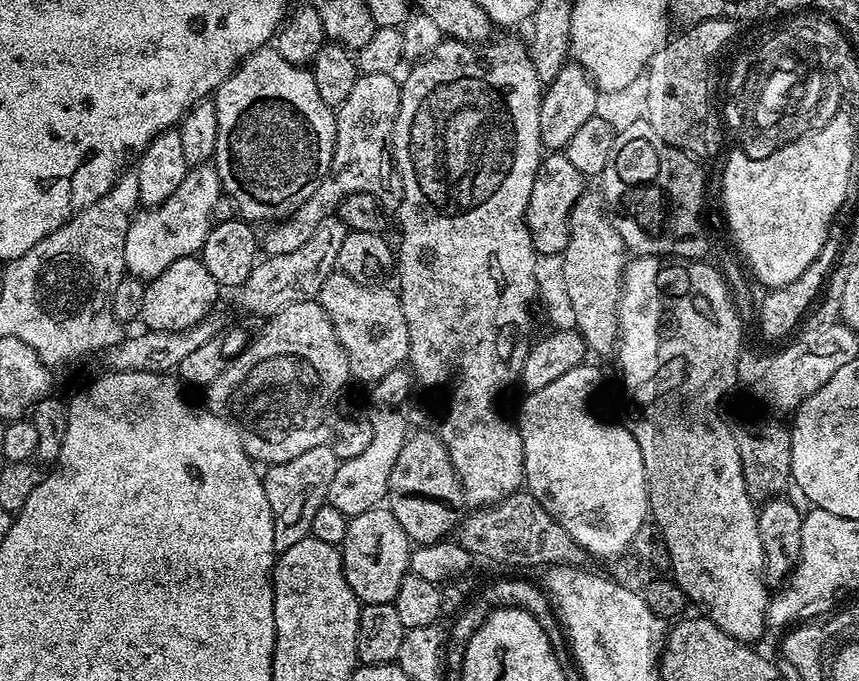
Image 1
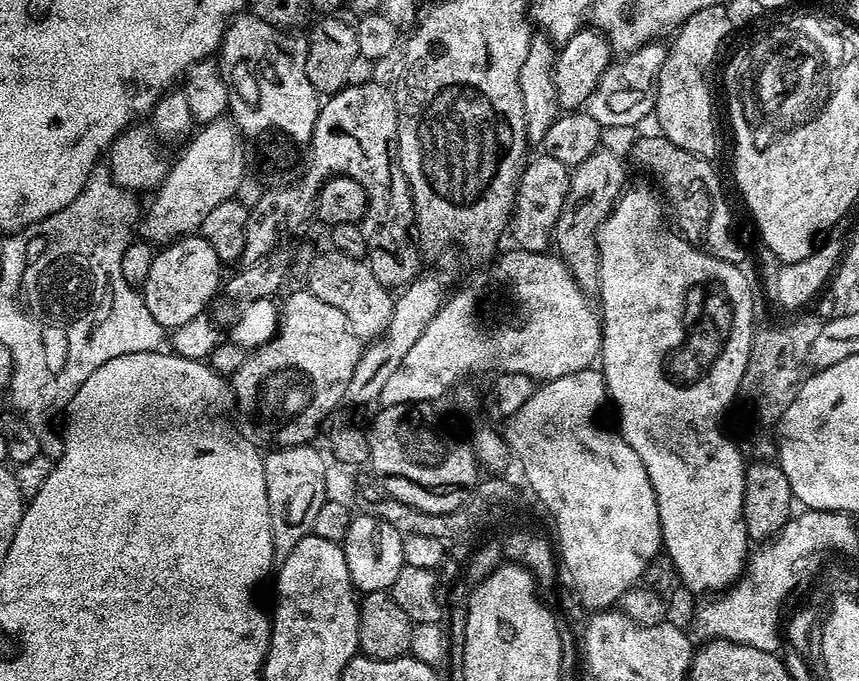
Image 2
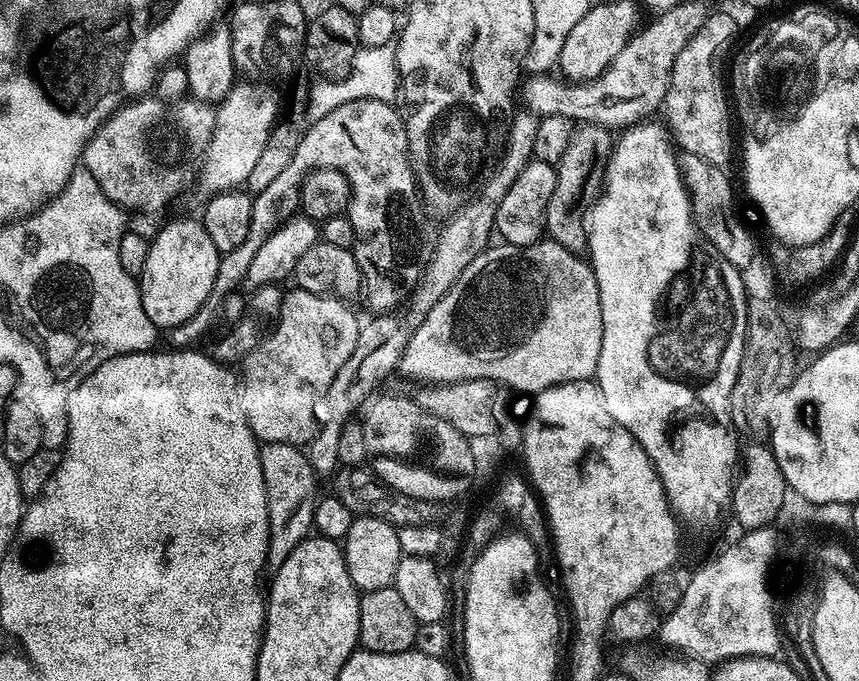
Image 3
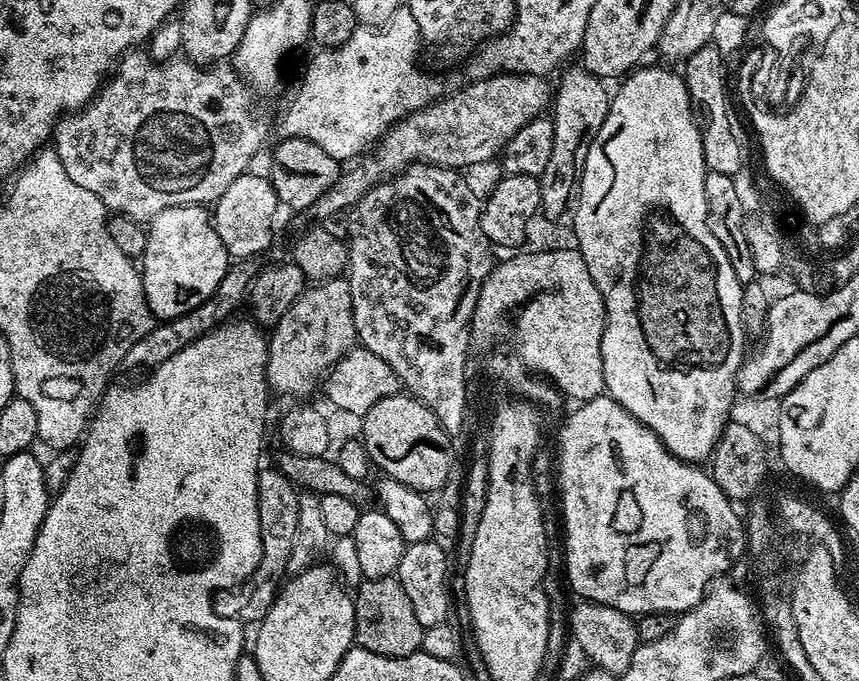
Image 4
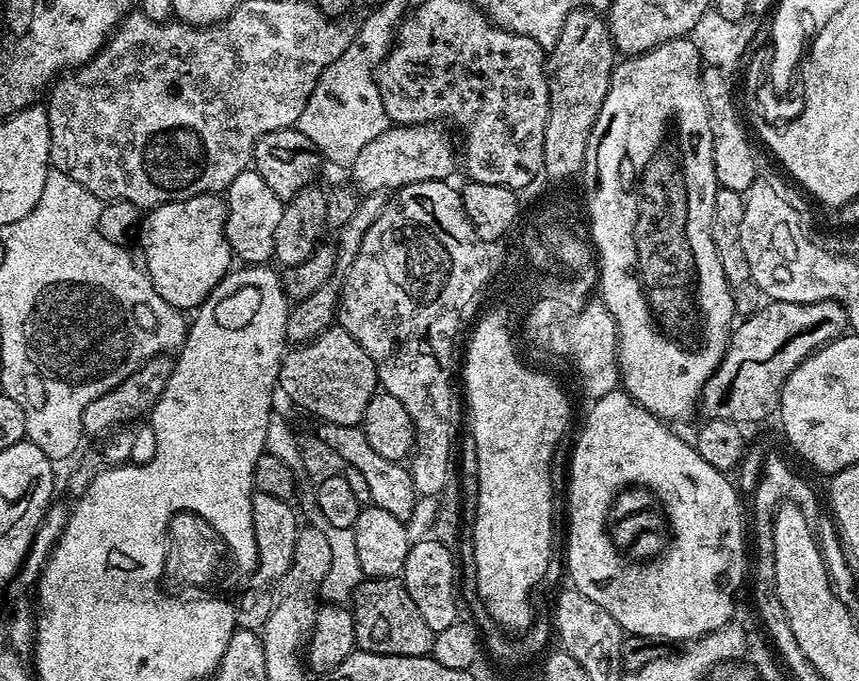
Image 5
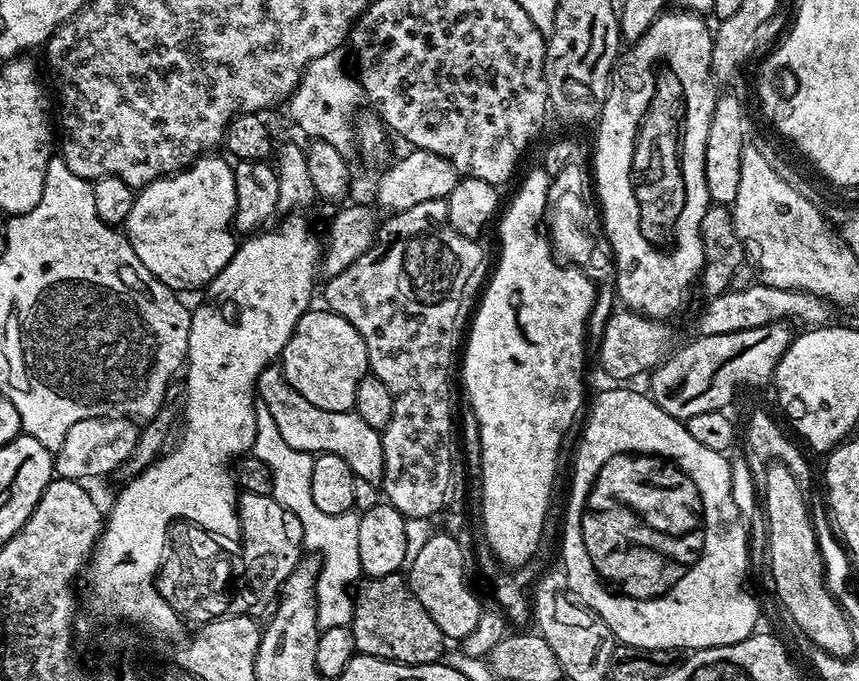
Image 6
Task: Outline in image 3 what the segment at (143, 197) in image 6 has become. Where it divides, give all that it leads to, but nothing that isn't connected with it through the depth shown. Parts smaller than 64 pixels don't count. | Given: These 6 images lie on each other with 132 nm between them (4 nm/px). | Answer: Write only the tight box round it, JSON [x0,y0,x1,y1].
[138,220,222,330]

